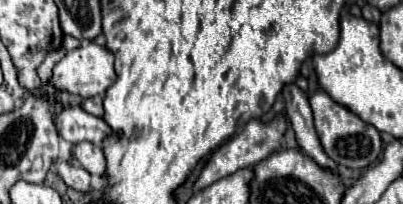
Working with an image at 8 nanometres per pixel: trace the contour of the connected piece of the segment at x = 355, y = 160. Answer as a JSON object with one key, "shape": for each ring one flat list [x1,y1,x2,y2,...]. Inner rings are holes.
{"shape":[[319,90,311,96,311,110,313,110,313,118,315,118,315,130,319,134,323,150,339,166,345,166,351,170,361,170,361,168,371,166,381,156,383,146,381,146,379,130,375,126,363,122,347,106,335,102,325,90]]}

